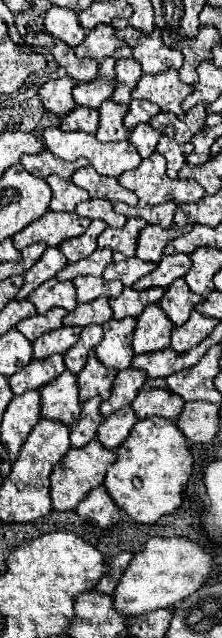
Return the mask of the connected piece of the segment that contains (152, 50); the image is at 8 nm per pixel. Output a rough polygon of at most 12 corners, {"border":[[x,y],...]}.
{"border":[[126,20],[112,26],[146,74],[180,70],[182,52],[166,48],[158,28],[144,36]]}

